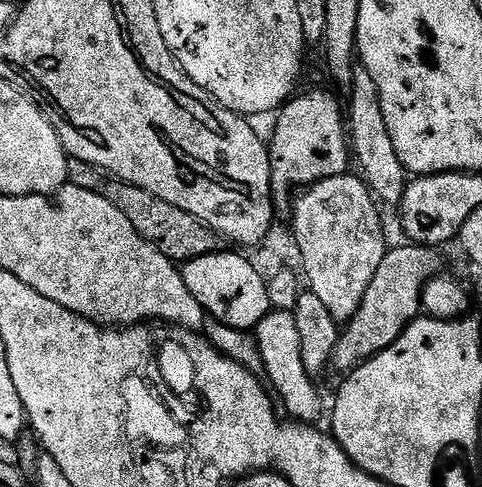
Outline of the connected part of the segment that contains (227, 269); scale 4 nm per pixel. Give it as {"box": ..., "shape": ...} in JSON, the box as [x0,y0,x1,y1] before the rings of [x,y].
{"box":[181,251,271,330],"shape":[[[218,251],[184,262],[181,274],[187,283],[187,291],[199,299],[212,320],[235,329],[256,330],[257,324],[271,311],[268,284],[255,271],[248,256],[225,252]]]}

